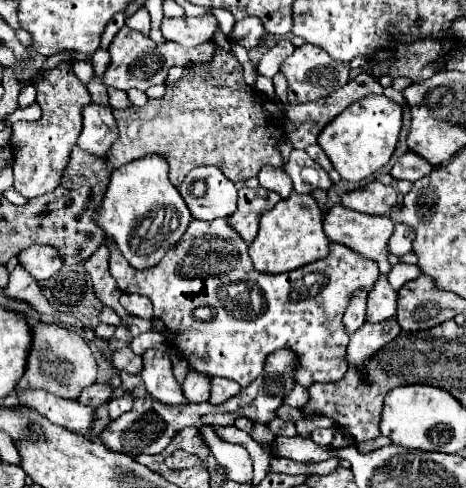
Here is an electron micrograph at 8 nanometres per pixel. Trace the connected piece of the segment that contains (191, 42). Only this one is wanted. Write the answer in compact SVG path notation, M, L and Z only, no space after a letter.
M212 14L204 16L186 16L186 18L164 18L162 20L162 36L176 44L194 48L214 38L218 30L218 20Z

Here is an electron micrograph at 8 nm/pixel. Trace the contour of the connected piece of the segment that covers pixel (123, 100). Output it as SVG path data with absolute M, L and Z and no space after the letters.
M108 88L108 98L110 98L110 106L112 106L112 108L124 110L124 108L130 106L130 102L128 102L128 98L126 98L126 92L122 92L122 90L110 90L110 88Z

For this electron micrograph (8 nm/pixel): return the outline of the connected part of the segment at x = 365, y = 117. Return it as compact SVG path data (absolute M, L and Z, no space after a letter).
M370 94L370 98L360 98L358 102L350 104L342 114L338 114L320 132L318 144L328 154L330 162L344 180L360 182L388 164L388 160L396 150L400 128L402 128L402 106L386 98L384 94L380 96Z

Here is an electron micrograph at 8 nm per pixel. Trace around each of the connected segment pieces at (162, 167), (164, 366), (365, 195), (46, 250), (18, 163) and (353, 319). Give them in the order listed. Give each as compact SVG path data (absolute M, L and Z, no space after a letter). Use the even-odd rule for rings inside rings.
M148 154L114 170L100 208L96 214L98 226L104 228L106 238L112 238L124 258L138 270L156 266L166 250L178 244L192 220L184 198L168 180L166 158L158 158L158 154Z
M150 350L144 352L144 370L142 380L146 390L166 404L186 404L186 396L182 394L182 384L172 374L172 364L166 352Z
M374 180L358 190L352 190L342 196L342 204L346 208L364 212L364 214L390 214L390 208L396 202L396 190L392 186L384 186Z
M30 246L20 252L20 264L36 278L46 280L54 276L62 266L62 256L54 246Z
M58 66L34 80L38 88L36 102L42 106L42 118L36 122L16 122L12 126L10 148L14 154L14 188L26 196L36 198L50 190L58 188L58 182L70 162L70 150L76 146L76 140L82 132L82 106L88 106L90 92L74 76L72 68ZM40 80L56 80L40 94Z
M358 290L358 294L350 300L350 306L344 314L344 326L348 334L352 334L358 326L362 326L366 320L366 290Z

